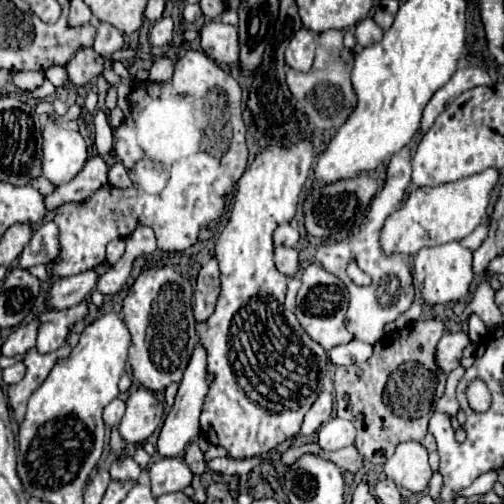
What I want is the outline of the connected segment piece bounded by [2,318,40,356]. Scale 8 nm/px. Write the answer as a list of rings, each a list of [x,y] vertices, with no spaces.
[[[34,318],[28,324],[22,324],[18,328],[12,330],[12,334],[8,336],[6,344],[2,346],[2,354],[4,356],[16,356],[16,354],[24,354],[30,348],[36,346],[36,336],[38,336],[38,326],[40,322]]]

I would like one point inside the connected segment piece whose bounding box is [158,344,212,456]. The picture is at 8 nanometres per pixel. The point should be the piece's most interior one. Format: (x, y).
(182, 424)

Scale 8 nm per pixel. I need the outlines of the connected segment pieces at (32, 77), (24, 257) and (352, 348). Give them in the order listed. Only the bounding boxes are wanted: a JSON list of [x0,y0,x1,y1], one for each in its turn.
[[10,72,44,92],[18,220,58,268],[328,340,372,366]]

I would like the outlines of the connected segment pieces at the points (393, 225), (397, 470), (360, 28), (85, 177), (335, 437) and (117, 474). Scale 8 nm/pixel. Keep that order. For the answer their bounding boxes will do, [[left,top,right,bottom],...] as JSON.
[[382,168,500,254],[384,442,432,494],[356,16,384,46],[44,156,108,212],[318,418,356,450],[110,456,142,482]]

